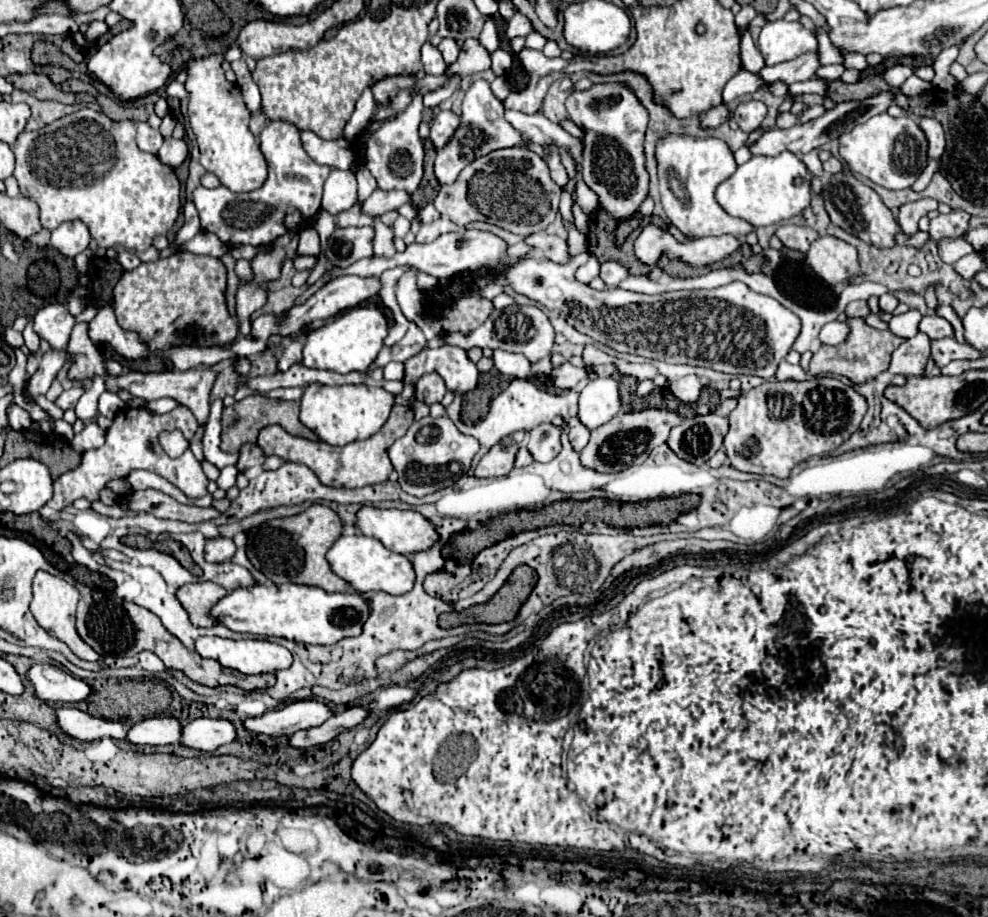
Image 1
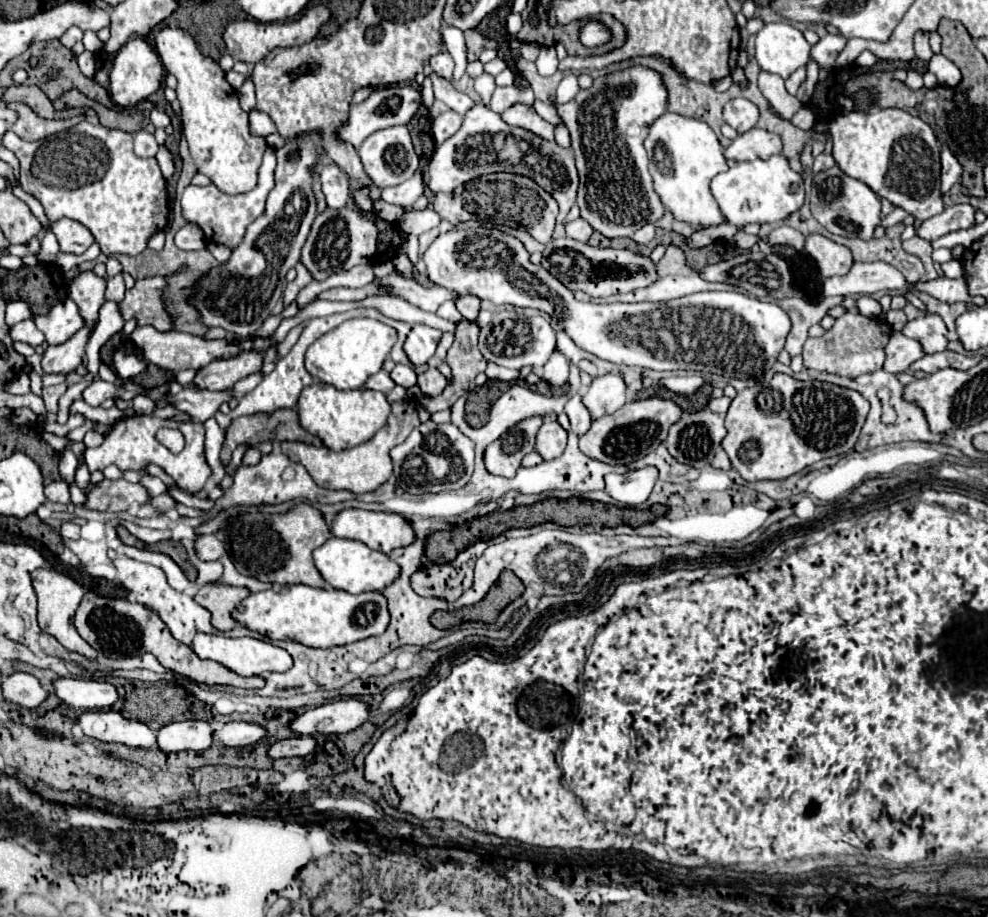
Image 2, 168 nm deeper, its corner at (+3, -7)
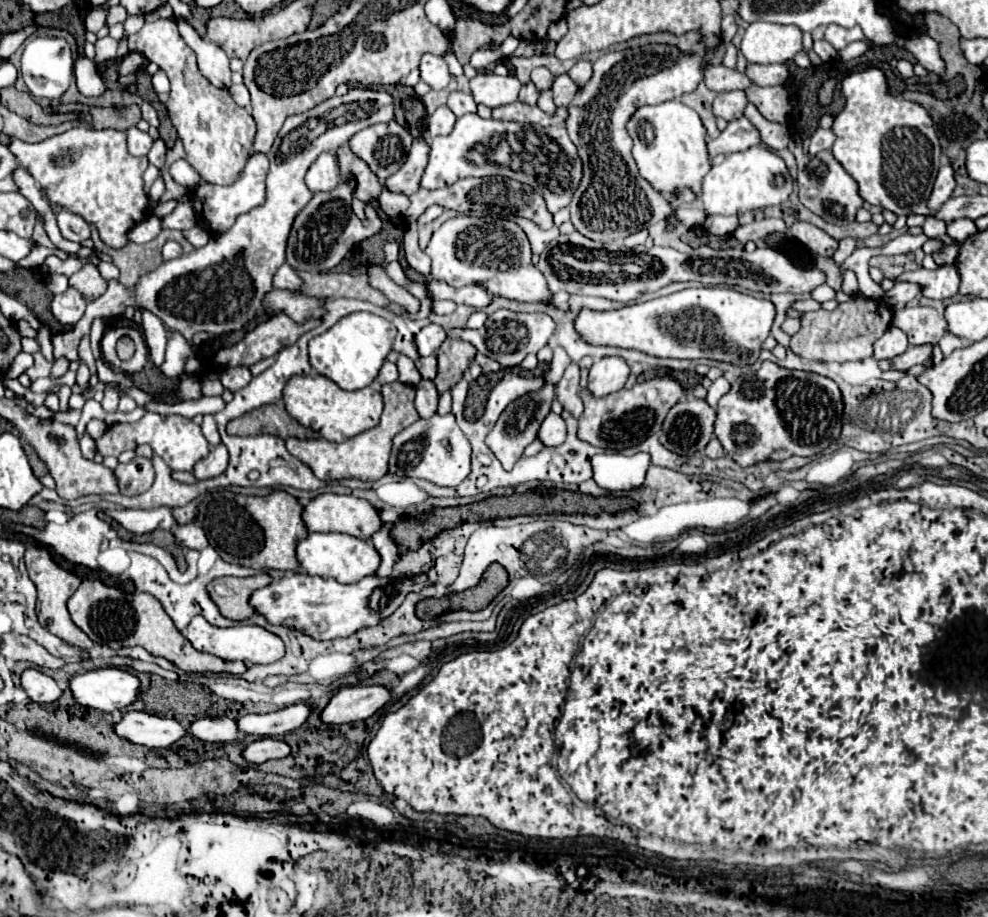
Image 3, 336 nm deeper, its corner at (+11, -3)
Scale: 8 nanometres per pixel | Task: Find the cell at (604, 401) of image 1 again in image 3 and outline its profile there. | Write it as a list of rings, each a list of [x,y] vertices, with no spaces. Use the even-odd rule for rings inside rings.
[[[605,357],[589,369],[587,391],[595,397],[607,397],[615,391],[621,391],[629,377],[629,367],[619,357]]]

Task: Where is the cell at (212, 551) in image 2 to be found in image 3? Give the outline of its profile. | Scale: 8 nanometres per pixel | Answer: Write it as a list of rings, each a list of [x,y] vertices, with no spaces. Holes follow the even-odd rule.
[[[189,523],[189,525],[179,525],[177,531],[175,531],[175,539],[177,539],[177,545],[181,547],[187,547],[187,549],[205,549],[209,545],[205,533],[201,527]]]

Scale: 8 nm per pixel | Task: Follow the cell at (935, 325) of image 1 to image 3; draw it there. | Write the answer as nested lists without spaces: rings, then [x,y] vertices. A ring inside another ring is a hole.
[[[903,307],[893,313],[893,325],[905,331],[911,345],[937,345],[947,331],[947,321],[933,307]]]

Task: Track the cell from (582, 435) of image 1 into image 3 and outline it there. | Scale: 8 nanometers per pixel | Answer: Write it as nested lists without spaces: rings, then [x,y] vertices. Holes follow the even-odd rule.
[[[571,363],[559,381],[555,389],[555,399],[563,405],[567,413],[571,413],[575,419],[583,413],[583,403],[581,403],[581,387],[579,387],[579,365]]]

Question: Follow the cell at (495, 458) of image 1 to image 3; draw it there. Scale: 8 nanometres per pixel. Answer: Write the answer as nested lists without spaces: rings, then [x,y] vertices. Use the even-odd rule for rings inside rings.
[[[545,385],[539,391],[527,393],[519,399],[515,399],[499,417],[499,421],[495,423],[495,427],[491,429],[491,433],[487,435],[485,443],[487,447],[493,451],[493,455],[501,461],[505,471],[511,471],[515,461],[523,455],[523,449],[537,437],[537,429],[541,425],[541,421],[545,419],[545,415],[551,411],[551,401],[555,399],[555,387],[553,385]]]

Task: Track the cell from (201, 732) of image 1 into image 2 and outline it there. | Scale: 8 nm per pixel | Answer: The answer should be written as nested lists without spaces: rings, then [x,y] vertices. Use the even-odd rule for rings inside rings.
[[[233,721],[215,731],[215,739],[223,741],[227,747],[243,747],[253,745],[259,739],[267,737],[265,727],[257,723],[245,723],[245,721]]]

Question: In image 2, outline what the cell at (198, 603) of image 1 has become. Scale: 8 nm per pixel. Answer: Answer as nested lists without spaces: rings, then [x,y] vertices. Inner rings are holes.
[[[207,583],[199,589],[195,595],[195,601],[203,607],[207,607],[213,615],[213,627],[219,631],[231,631],[237,621],[231,617],[231,613],[241,605],[241,601],[251,591],[245,587],[233,587],[223,583]]]

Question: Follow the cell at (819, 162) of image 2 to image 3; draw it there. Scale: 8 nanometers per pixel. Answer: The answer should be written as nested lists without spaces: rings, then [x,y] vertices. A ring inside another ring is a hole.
[[[817,129],[811,137],[811,145],[809,145],[809,155],[817,155],[819,151],[825,151],[825,149],[831,149],[835,141],[835,135],[831,129]]]

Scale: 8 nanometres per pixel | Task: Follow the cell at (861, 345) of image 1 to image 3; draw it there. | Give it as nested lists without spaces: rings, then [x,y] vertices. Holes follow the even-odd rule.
[[[867,297],[841,303],[835,311],[819,309],[815,313],[803,313],[801,329],[791,337],[791,351],[811,361],[863,361],[873,355],[873,343],[885,333],[891,317],[891,309],[883,301]]]

